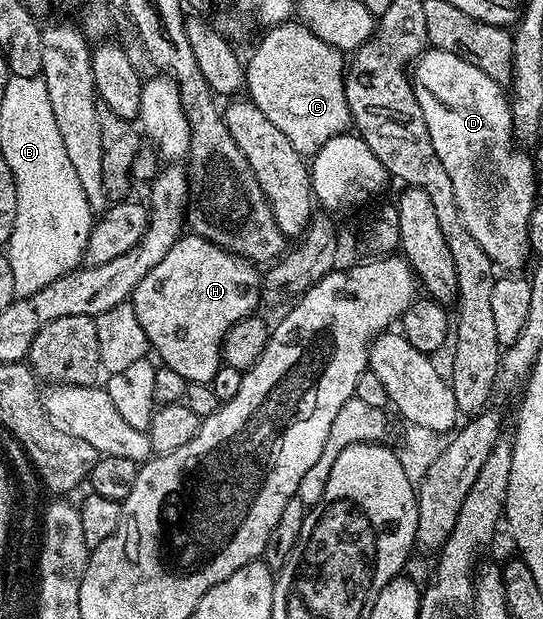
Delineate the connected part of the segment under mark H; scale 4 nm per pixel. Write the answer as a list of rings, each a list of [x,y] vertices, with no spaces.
[[[194,232],[184,233],[175,243],[173,248],[169,248],[169,252],[165,252],[162,260],[154,266],[149,273],[141,280],[141,284],[137,284],[137,288],[130,296],[131,307],[137,312],[137,321],[140,322],[141,328],[145,328],[145,336],[147,337],[147,345],[152,351],[159,353],[158,361],[164,366],[173,368],[173,372],[177,372],[187,382],[209,382],[213,380],[213,376],[217,376],[219,367],[224,365],[223,360],[223,341],[229,332],[229,328],[233,328],[233,324],[237,324],[241,320],[252,317],[256,313],[255,305],[261,302],[261,274],[252,263],[246,258],[240,258],[239,255],[231,253],[229,250],[223,250],[217,244],[213,244],[209,240],[205,240],[200,234]]]

